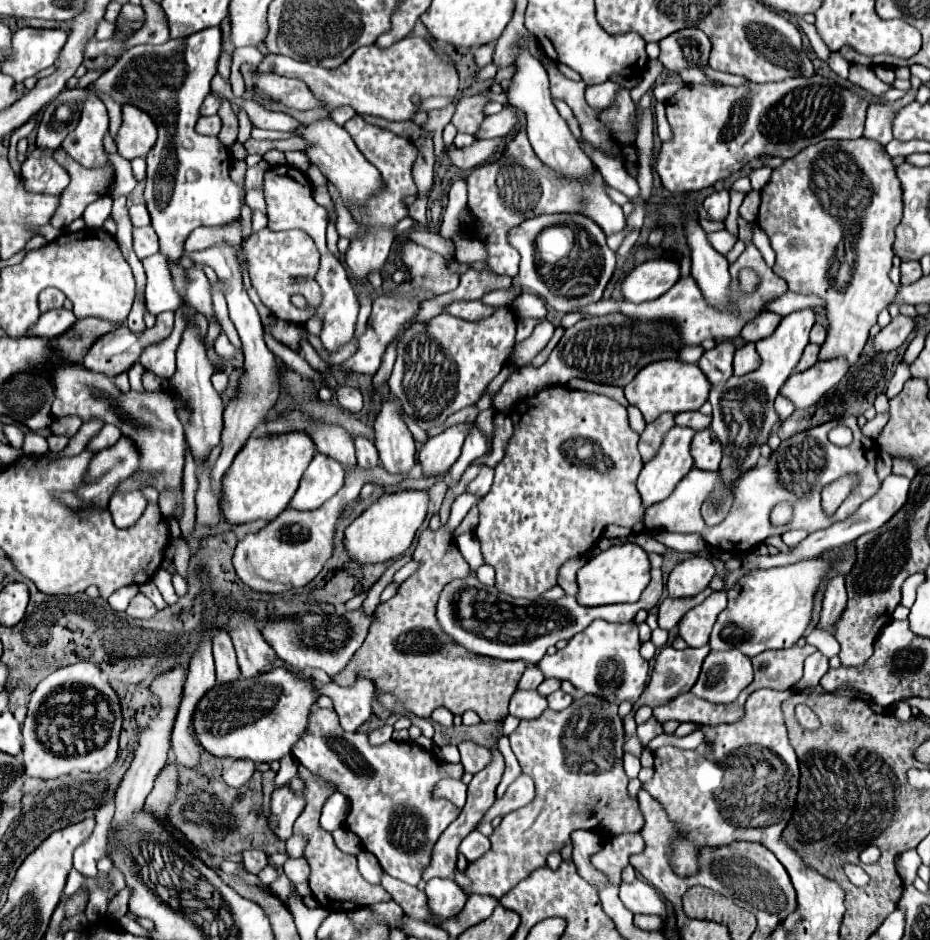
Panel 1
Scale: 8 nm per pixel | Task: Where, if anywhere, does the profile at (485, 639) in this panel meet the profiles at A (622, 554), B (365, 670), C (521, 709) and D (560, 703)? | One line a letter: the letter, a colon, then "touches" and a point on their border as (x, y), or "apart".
A: touches (616, 602)
B: touches (450, 636)
C: apart
D: apart

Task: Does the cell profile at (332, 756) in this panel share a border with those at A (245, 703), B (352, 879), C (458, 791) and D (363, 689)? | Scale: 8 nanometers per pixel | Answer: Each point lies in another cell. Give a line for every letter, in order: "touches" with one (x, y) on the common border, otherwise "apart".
A: touches (305, 728)
B: touches (318, 775)
C: touches (445, 797)
D: touches (340, 724)

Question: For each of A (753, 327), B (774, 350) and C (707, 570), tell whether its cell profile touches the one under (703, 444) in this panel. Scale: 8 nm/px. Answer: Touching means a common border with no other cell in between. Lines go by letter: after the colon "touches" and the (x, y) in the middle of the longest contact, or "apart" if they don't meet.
A: apart
B: touches (719, 444)
C: apart

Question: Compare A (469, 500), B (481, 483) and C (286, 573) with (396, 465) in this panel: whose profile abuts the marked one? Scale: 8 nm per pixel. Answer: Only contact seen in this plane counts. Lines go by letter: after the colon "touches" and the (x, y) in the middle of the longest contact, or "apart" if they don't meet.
A: apart
B: apart
C: touches (395, 474)

